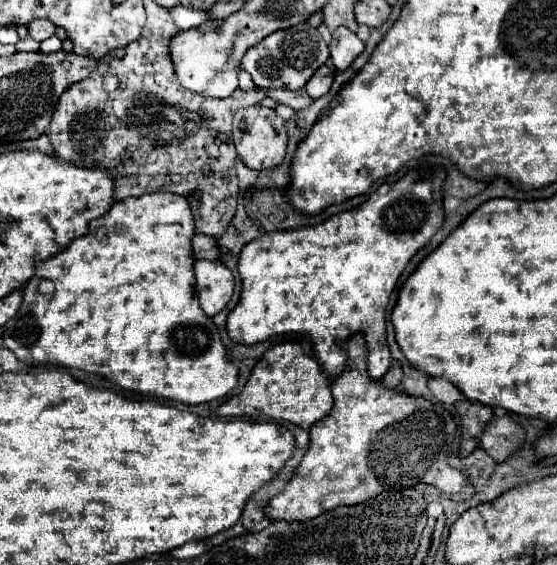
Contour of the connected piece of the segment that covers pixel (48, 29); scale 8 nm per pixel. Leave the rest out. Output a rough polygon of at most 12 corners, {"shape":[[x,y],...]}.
{"shape":[[33,19],[27,29],[35,41],[55,35],[47,19]]}

